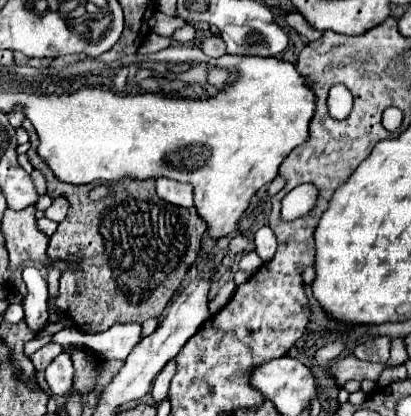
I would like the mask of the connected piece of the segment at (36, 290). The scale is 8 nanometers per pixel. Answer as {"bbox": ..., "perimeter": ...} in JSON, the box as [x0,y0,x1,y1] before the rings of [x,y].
{"bbox":[21,266,47,330],"perimeter":[[[25,266],[23,282],[27,286],[27,294],[21,302],[25,310],[25,322],[31,330],[41,330],[47,322],[47,280],[37,266]]]}

